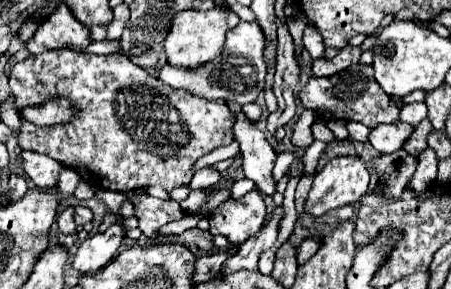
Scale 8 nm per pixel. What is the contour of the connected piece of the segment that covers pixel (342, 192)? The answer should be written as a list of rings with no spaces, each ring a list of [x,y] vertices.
[[[336,157],[332,161],[328,161],[320,173],[316,173],[304,209],[312,217],[322,217],[336,207],[356,203],[362,197],[366,197],[368,185],[370,185],[370,173],[366,169],[366,163],[360,157]]]

